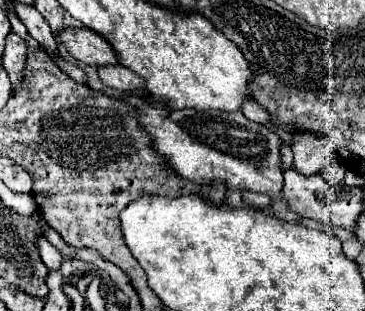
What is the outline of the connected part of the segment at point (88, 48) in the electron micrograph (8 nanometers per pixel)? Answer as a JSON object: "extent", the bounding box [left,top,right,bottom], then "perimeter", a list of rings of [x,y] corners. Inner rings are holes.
{"extent":[61,28,119,66],"perimeter":[[[67,28],[61,32],[61,40],[79,62],[85,62],[89,66],[119,64],[119,56],[111,48],[111,44],[105,38],[101,38],[101,34],[89,28]]]}

